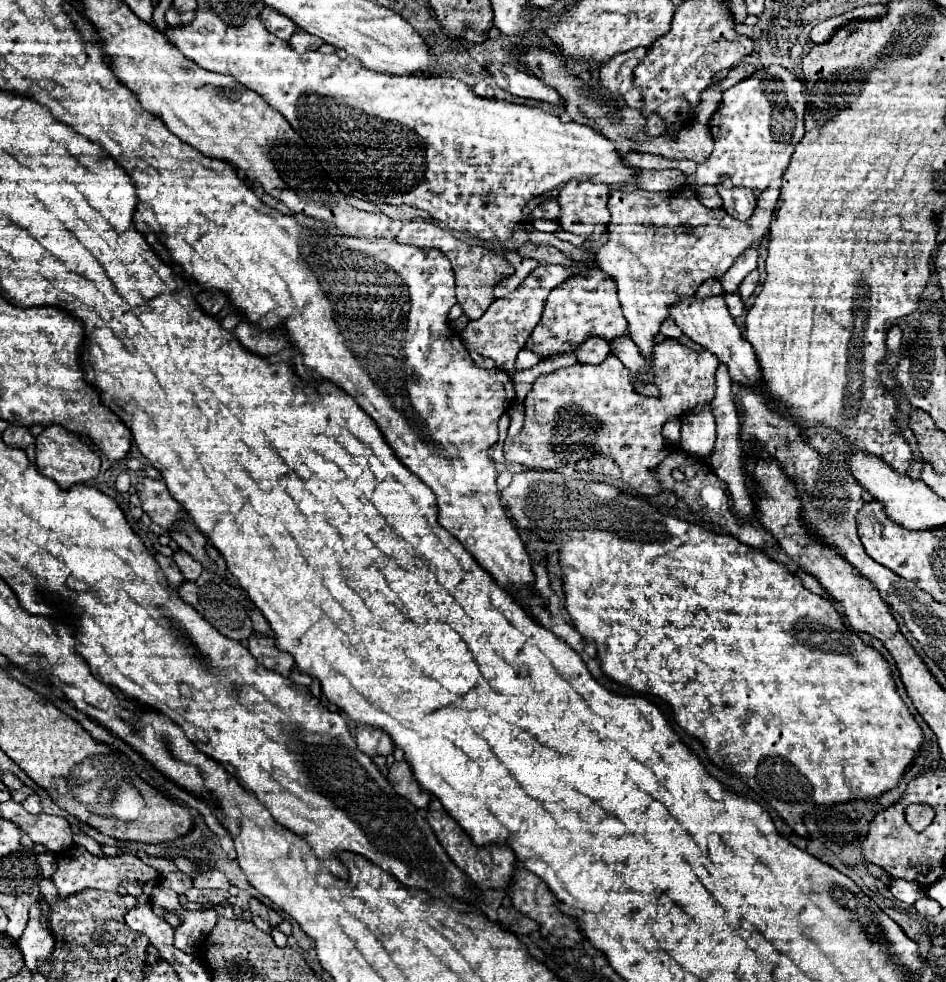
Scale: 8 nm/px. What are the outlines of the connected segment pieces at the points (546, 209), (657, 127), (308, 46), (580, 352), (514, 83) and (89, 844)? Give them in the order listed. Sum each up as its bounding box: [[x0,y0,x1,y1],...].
[[532,200,560,220],[642,114,666,138],[290,30,324,52],[576,338,610,364],[488,62,564,110],[73,834,104,856]]

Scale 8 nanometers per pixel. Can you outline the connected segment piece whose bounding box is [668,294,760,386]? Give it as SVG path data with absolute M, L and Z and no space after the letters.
M724 294L718 296L680 296L678 302L674 302L672 306L668 306L670 318L676 322L676 326L696 344L704 346L706 350L714 352L718 356L718 360L722 364L726 364L730 368L730 376L736 384L740 386L752 386L752 382L756 382L756 378L760 378L760 366L756 362L756 354L754 348L748 346L746 340L742 340L742 334L738 330L738 326L734 324L734 318L728 312Z

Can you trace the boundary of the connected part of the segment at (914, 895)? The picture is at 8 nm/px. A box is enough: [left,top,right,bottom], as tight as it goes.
[889,879,924,904]

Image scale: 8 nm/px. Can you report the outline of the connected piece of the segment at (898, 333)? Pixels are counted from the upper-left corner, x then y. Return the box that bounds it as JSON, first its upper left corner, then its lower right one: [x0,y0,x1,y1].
[888,326,902,354]

